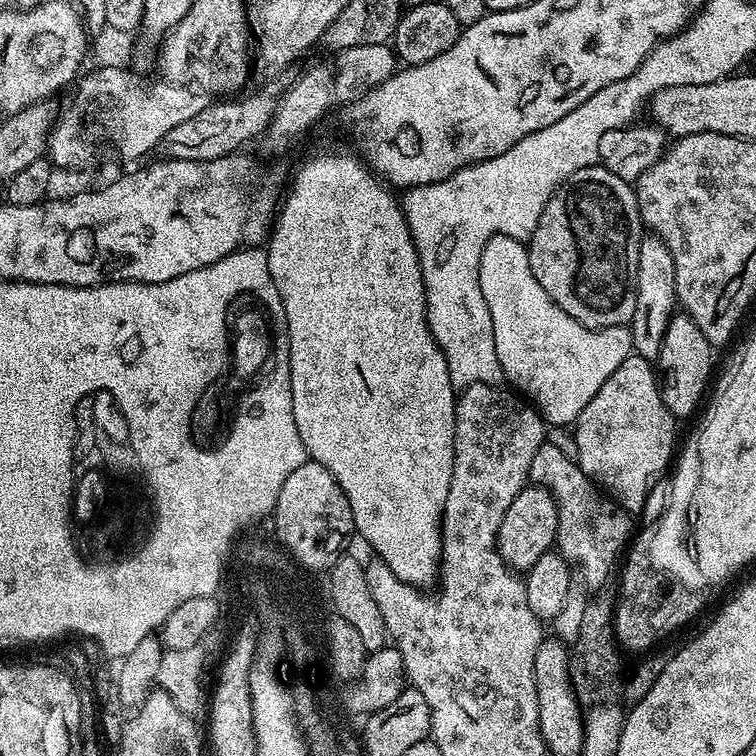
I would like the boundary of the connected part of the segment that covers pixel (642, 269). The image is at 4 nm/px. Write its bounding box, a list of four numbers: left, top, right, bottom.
[630,234,677,362]

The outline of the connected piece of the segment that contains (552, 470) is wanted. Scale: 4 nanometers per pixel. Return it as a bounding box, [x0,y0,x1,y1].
[528,442,633,586]

